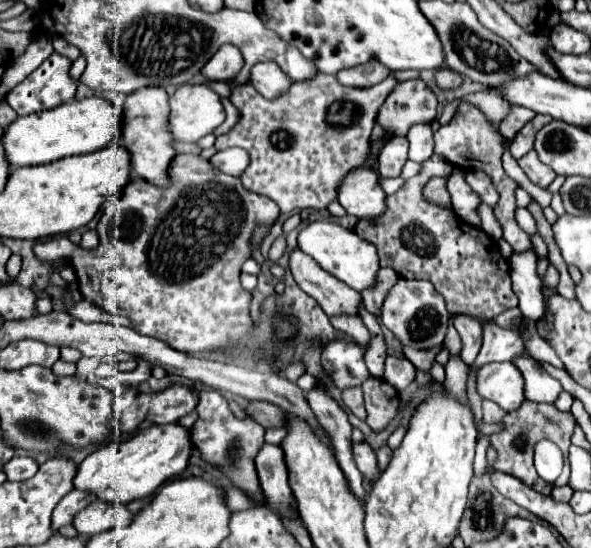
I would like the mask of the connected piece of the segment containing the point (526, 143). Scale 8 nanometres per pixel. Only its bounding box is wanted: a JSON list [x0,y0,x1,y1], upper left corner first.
[511,114,553,160]

